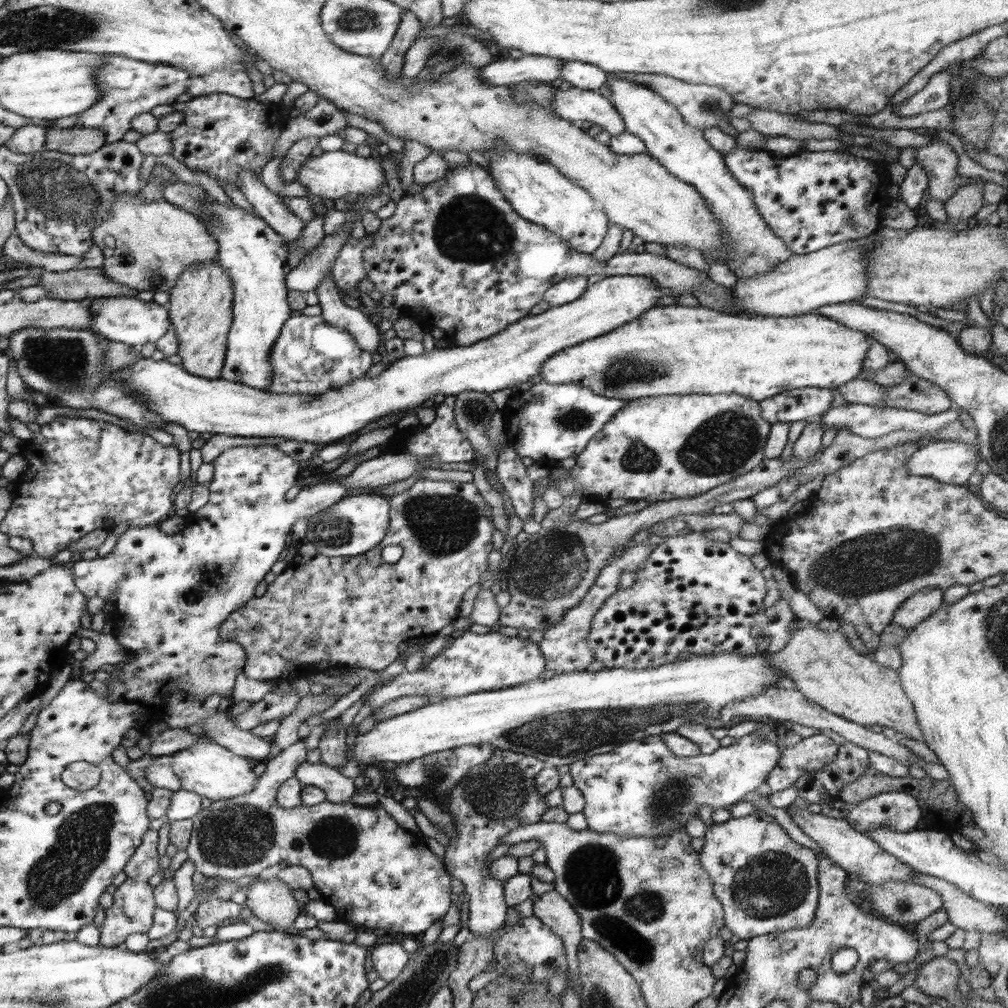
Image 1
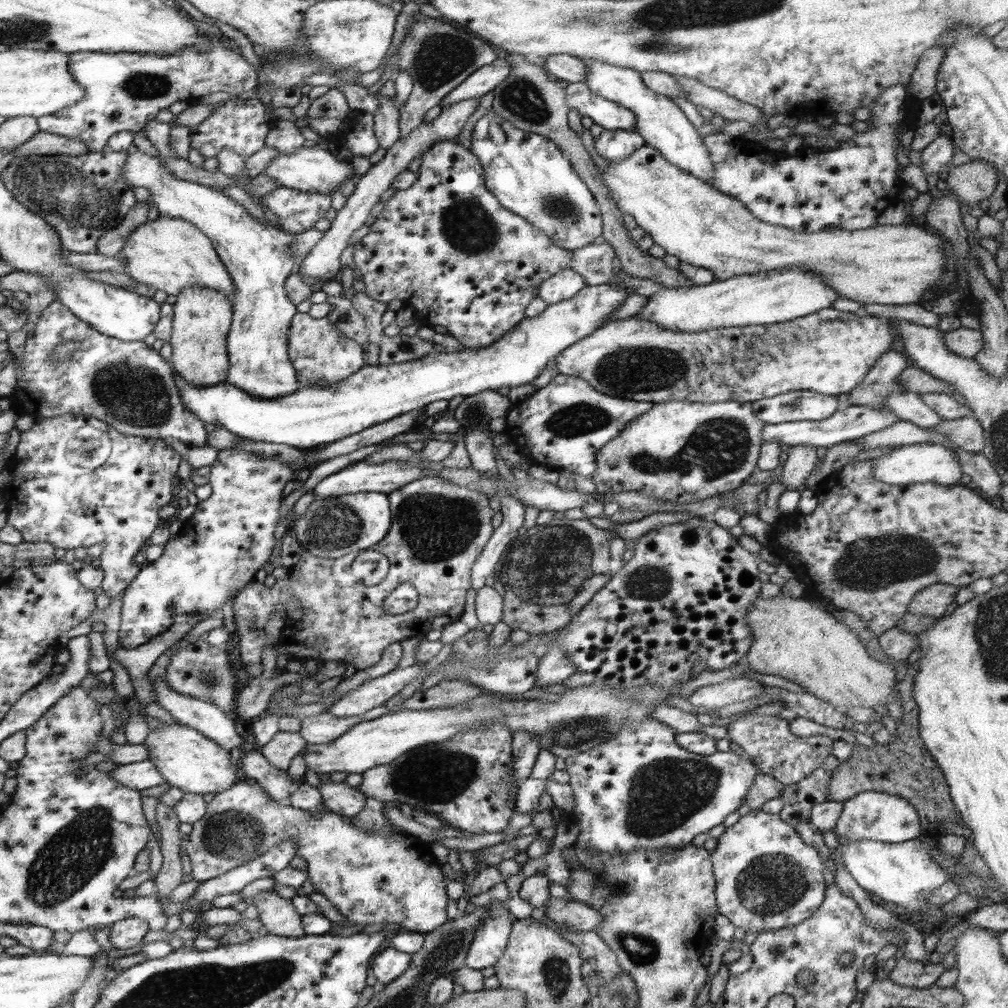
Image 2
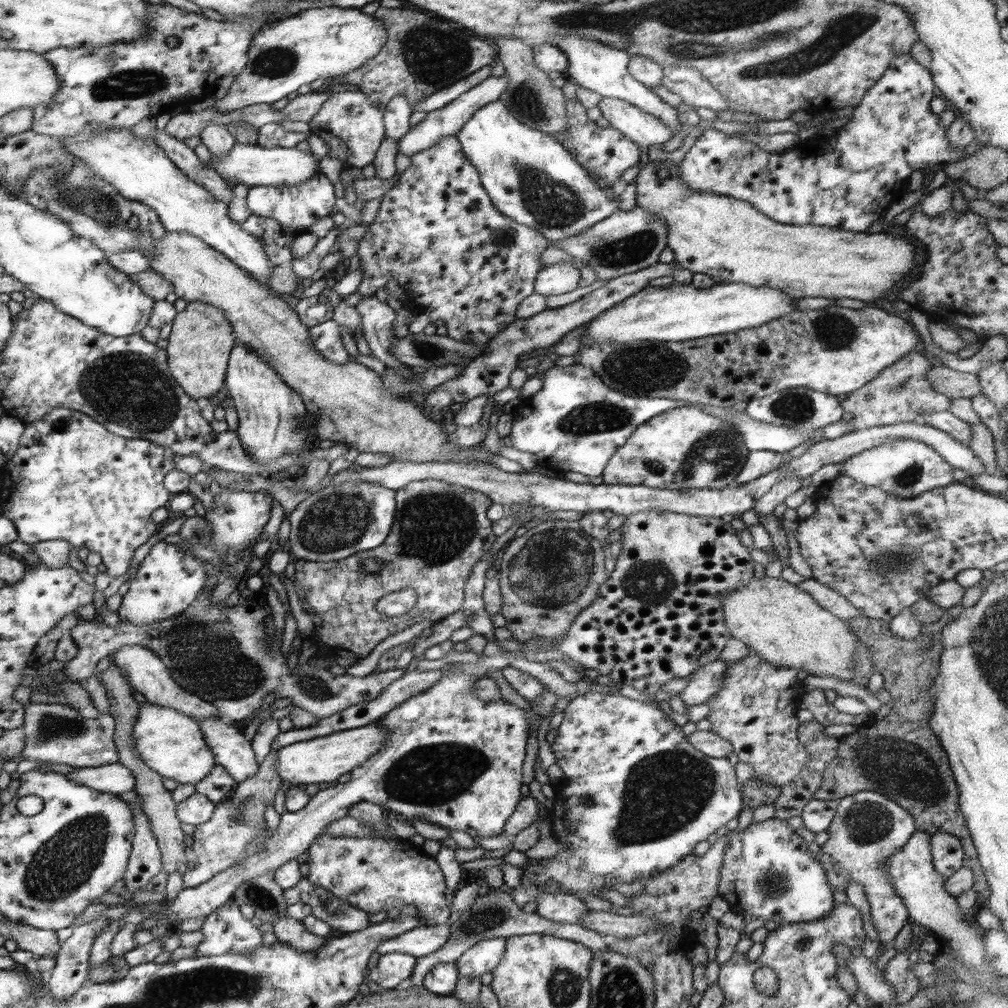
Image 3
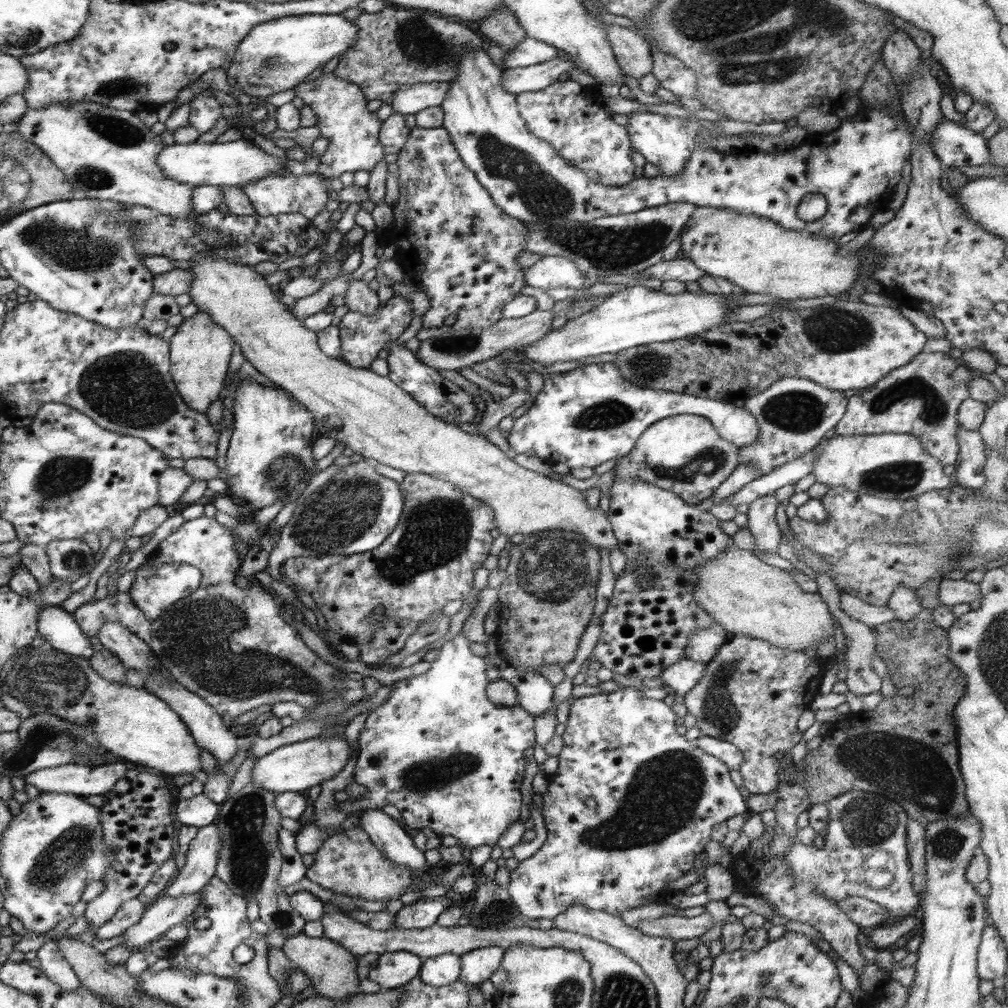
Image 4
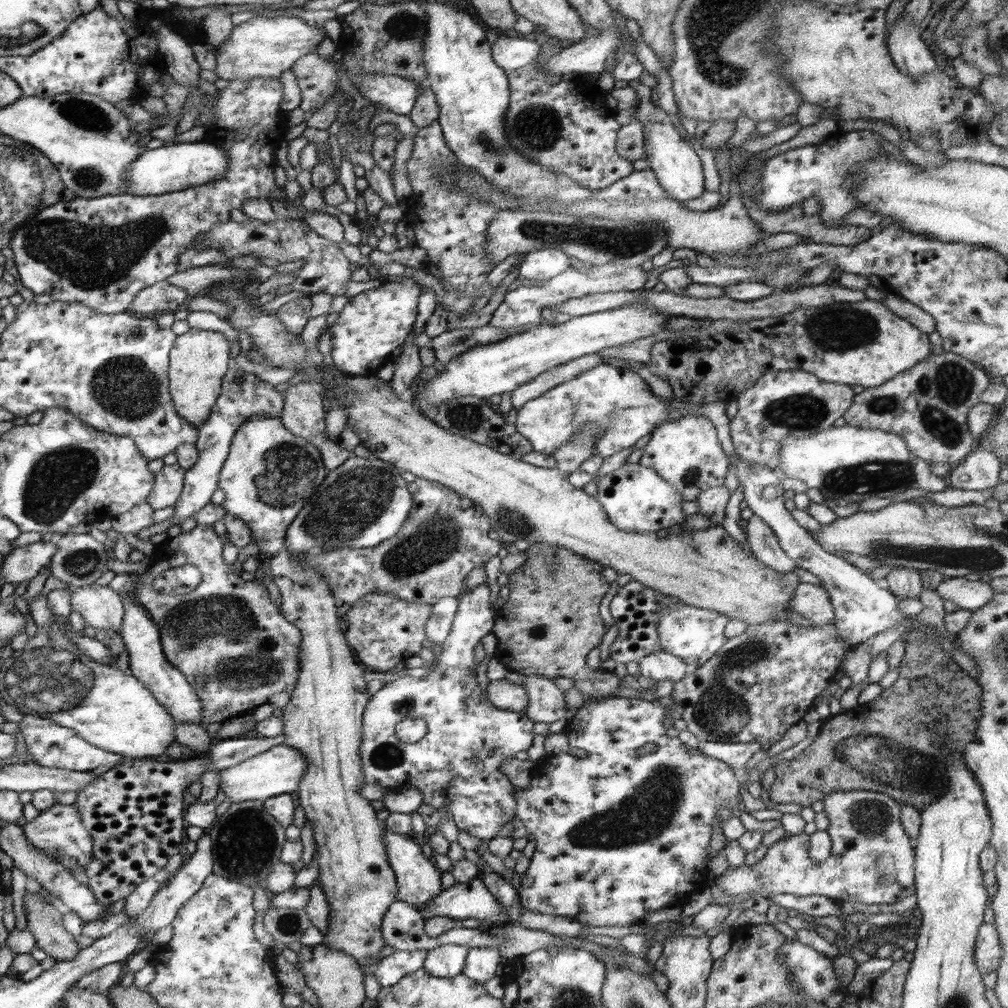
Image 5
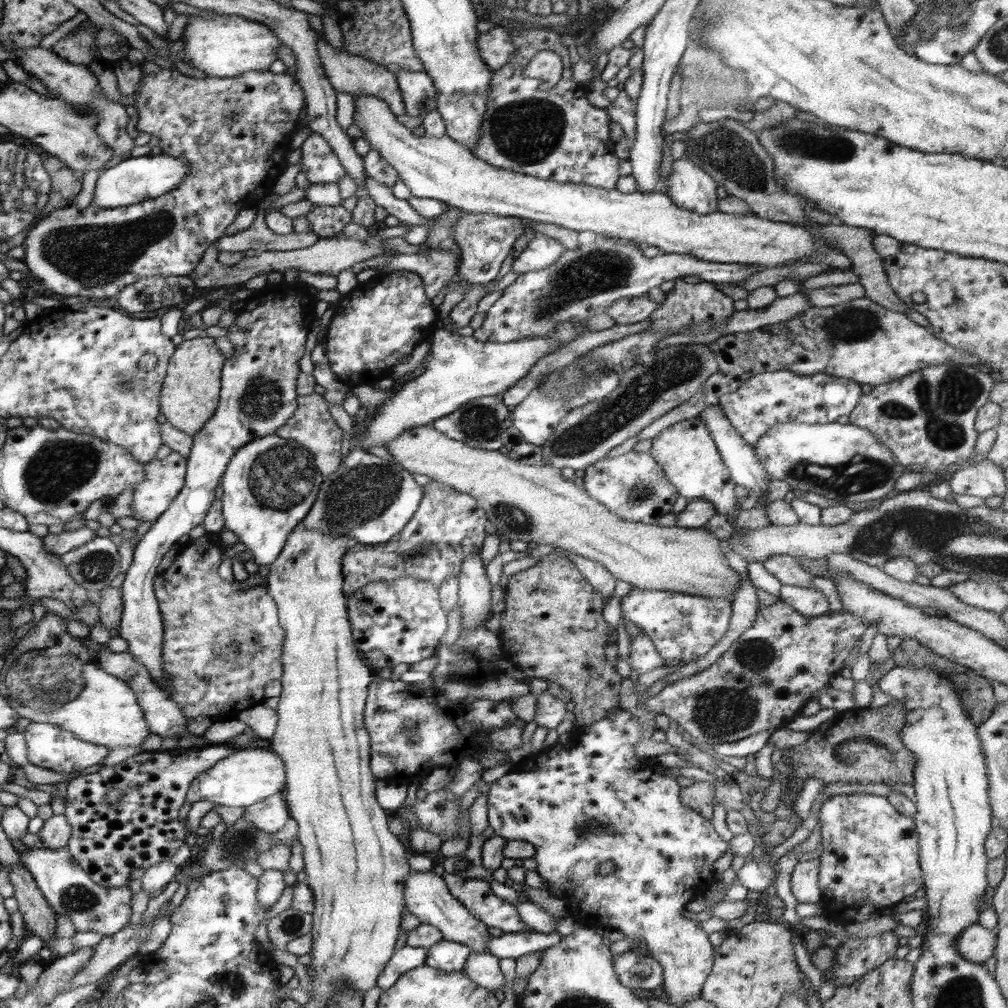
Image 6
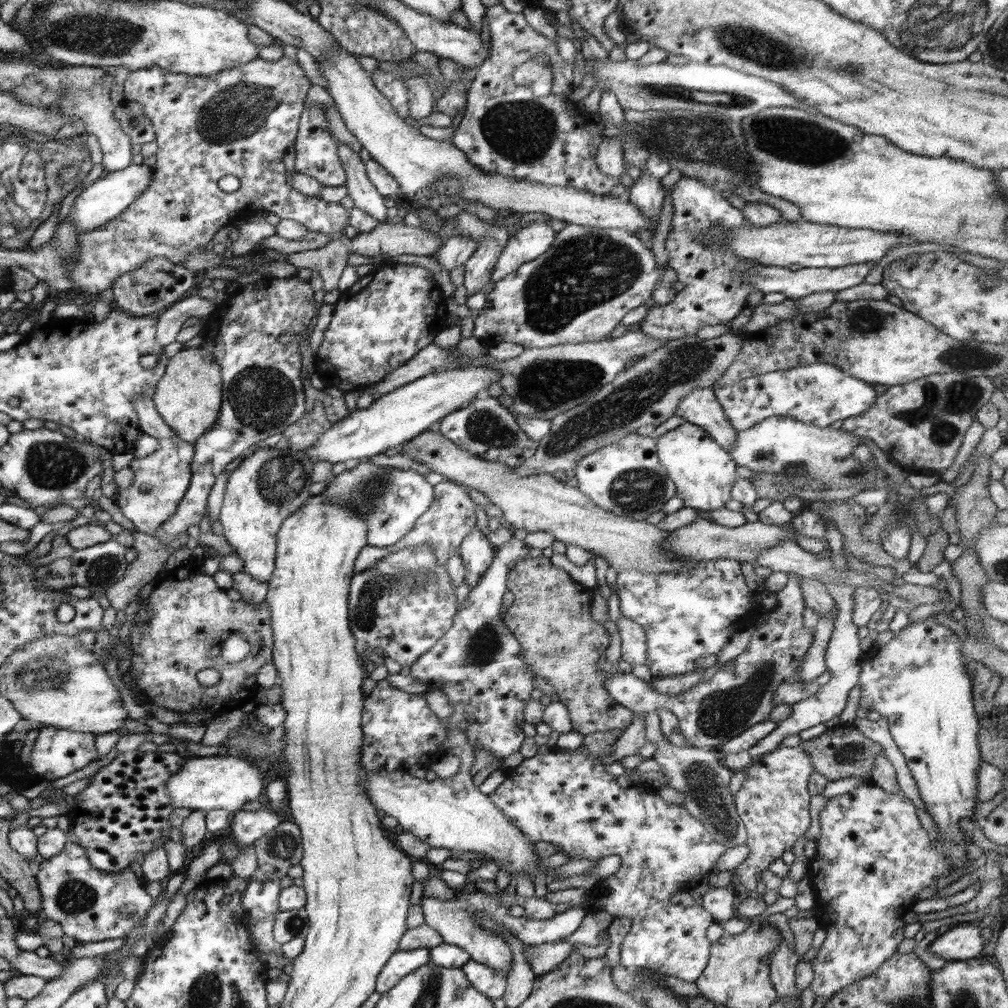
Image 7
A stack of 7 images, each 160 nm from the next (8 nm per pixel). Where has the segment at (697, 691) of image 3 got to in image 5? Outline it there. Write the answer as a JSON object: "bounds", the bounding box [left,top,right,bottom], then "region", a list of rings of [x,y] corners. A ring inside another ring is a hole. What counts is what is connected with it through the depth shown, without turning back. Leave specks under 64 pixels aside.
{"bounds":[638,650,698,684],"region":[[[657,650],[652,654],[647,654],[638,664],[642,676],[656,681],[666,680],[671,684],[692,674],[698,667],[694,663],[688,664],[684,659],[666,650]]]}

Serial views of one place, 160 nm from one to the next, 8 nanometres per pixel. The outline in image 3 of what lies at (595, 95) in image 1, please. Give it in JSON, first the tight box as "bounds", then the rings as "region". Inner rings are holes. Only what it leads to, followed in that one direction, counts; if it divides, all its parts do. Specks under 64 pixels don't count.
{"bounds":[597,98,676,151],"region":[[[602,98],[597,104],[604,118],[615,128],[630,137],[642,151],[651,146],[661,148],[676,132],[666,126],[659,118],[632,106],[629,102]]]}

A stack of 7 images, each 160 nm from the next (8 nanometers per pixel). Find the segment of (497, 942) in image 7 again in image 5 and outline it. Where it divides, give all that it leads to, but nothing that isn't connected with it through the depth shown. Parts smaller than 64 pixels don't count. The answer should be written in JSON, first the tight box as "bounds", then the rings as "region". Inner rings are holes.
{"bounds":[384,829,444,910],"region":[[[386,829],[384,830],[384,847],[386,847],[386,855],[395,874],[397,898],[414,905],[418,910],[428,909],[432,904],[431,900],[444,890],[440,886],[442,871],[424,856],[420,844],[416,844],[413,838],[408,838],[408,835],[394,834]]]}

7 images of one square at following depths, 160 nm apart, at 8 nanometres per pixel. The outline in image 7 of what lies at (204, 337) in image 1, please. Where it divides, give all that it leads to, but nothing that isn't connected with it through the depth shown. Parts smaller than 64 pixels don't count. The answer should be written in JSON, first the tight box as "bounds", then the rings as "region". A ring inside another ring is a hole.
{"bounds":[152,348,224,445],"region":[[[198,348],[181,349],[166,366],[165,377],[152,396],[157,411],[176,432],[176,437],[195,445],[208,430],[212,430],[220,416],[224,400],[224,380],[221,366],[214,362],[212,352]]]}

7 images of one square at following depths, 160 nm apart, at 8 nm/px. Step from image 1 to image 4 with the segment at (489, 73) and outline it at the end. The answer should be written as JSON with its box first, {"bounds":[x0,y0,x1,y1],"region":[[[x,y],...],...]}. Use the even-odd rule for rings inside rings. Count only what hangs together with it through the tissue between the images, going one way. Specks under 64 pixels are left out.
{"bounds":[392,82,450,115],"region":[[[426,82],[416,84],[403,84],[392,95],[394,111],[403,115],[416,114],[427,108],[441,106],[450,89],[449,82]]]}

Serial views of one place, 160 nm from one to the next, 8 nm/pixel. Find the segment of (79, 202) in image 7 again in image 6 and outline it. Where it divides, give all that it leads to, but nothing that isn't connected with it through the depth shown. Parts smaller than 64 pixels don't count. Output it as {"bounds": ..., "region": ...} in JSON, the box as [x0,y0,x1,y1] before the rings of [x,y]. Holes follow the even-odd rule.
{"bounds":[93,152,189,207],"region":[[[162,152],[158,155],[129,156],[114,167],[100,172],[95,184],[93,202],[96,206],[114,207],[130,206],[139,202],[155,199],[170,190],[177,188],[187,177],[189,166],[186,159],[167,155]]]}

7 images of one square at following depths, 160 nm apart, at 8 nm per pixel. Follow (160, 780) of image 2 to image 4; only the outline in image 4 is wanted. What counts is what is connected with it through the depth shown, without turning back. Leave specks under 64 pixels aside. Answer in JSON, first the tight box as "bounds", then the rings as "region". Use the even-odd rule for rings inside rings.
{"bounds":[23,760,129,797],"region":[[[123,760],[100,766],[75,762],[36,770],[23,779],[26,784],[36,787],[39,791],[89,797],[113,790],[128,770],[129,763]]]}

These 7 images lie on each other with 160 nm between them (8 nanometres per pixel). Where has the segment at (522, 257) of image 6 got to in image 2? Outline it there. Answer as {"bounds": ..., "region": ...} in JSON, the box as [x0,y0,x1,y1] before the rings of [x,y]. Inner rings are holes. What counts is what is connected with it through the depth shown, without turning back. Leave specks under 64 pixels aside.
{"bounds":[538,269,587,305],"region":[[[572,269],[561,270],[547,278],[538,288],[538,297],[548,305],[573,298],[587,285],[585,278]]]}

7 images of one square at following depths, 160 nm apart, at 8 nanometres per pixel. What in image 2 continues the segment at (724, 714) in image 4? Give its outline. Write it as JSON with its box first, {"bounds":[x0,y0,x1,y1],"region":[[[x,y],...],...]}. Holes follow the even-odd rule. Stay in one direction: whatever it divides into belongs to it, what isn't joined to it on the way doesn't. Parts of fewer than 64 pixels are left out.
{"bounds":[727,715,833,785],"region":[[[742,715],[737,720],[732,721],[727,727],[730,741],[740,744],[744,754],[750,757],[757,766],[757,771],[764,775],[772,776],[778,782],[786,785],[792,785],[800,782],[812,775],[814,770],[820,768],[826,760],[828,754],[833,749],[833,740],[829,736],[816,735],[809,737],[800,737],[792,734],[789,729],[789,722],[786,719],[780,719],[777,715]]]}

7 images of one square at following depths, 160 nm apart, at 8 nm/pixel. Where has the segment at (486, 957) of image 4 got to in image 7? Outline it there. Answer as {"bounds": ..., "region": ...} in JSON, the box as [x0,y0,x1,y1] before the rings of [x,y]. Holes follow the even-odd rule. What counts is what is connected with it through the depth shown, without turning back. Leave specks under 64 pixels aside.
{"bounds":[461,959,507,998],"region":[[[470,959],[461,968],[474,988],[488,998],[503,998],[507,991],[507,976],[490,965]]]}

